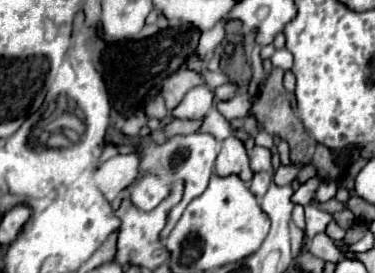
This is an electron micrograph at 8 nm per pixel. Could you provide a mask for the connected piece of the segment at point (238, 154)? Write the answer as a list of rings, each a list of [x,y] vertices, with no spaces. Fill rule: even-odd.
[[[231,135],[223,141],[221,153],[217,157],[217,175],[219,177],[239,175],[245,183],[249,183],[253,179],[253,171],[249,167],[249,157],[243,147],[243,141],[237,139],[235,135]]]

